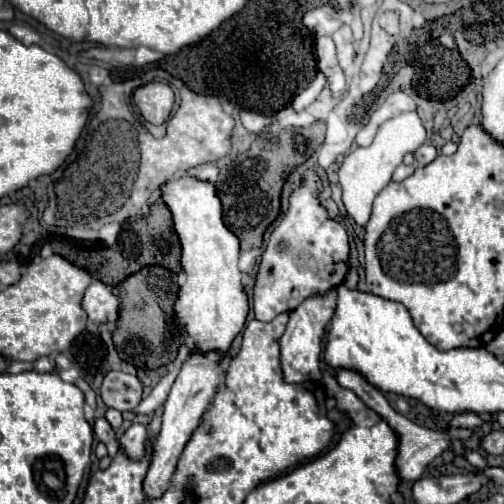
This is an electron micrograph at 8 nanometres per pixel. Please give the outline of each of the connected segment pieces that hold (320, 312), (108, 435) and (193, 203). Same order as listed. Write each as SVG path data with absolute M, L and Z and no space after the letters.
M329 290L329 294L307 298L297 306L287 322L287 330L281 336L281 370L283 378L289 384L303 384L311 380L321 378L319 370L319 356L321 356L321 338L325 334L325 326L329 324L333 312L335 312L335 290Z
M105 418L95 420L95 426L93 426L93 428L95 428L97 438L105 442L105 446L107 446L107 450L109 450L109 456L113 458L113 454L119 450L119 442L117 442L117 436L115 436L113 428L109 426L109 422L107 422Z
M183 174L163 186L163 200L173 214L175 232L179 234L183 248L181 264L187 274L187 280L179 290L179 300L175 302L177 328L183 334L189 334L189 338L193 338L195 342L195 348L203 352L227 352L231 348L233 338L241 332L245 316L249 312L247 294L241 286L243 274L237 266L237 236L229 232L223 224L221 202L211 182L203 182Z

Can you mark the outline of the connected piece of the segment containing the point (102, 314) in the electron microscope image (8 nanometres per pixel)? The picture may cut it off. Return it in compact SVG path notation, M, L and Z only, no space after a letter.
M95 280L83 294L81 308L87 312L91 322L115 322L119 310L119 298L109 286Z

